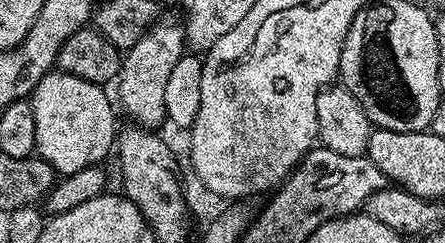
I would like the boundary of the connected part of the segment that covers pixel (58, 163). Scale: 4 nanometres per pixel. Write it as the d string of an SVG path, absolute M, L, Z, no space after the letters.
M62 71L46 73L32 91L29 100L37 123L35 153L48 161L56 174L76 173L81 167L106 162L107 152L116 148L117 124L107 91L104 86Z

